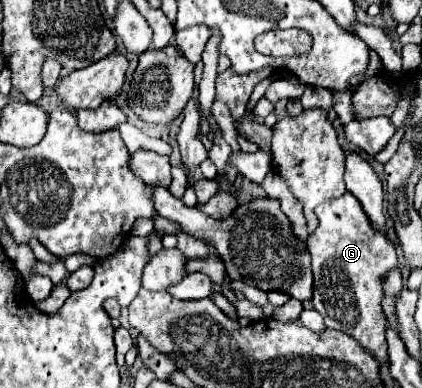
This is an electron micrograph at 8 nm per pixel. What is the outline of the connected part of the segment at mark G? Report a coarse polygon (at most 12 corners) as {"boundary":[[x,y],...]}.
{"boundary":[[347,191],[315,209],[313,307],[387,357],[393,243]]}

